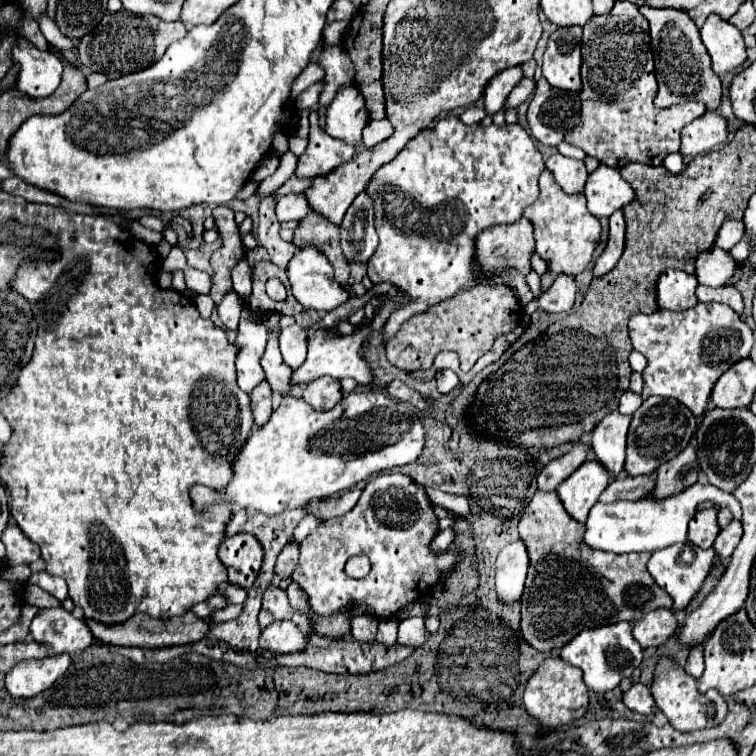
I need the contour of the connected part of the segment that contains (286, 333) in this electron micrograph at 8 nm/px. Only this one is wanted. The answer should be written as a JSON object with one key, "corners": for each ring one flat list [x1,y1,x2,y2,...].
{"corners":[[289,325,281,331,281,353,285,363,291,369,297,369,303,361,305,361,305,353,307,353,307,333,305,329,301,329,299,325]]}

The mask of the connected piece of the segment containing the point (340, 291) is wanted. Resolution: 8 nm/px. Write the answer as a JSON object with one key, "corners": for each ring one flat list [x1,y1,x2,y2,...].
{"corners":[[303,247,303,249,299,249,299,251,293,255,293,259,289,261,287,275,289,275,291,287,293,287,293,297,295,297,305,309,331,311,331,309,343,305,343,303,349,299,349,291,333,279,331,263,329,263,327,257,323,257,323,253,319,253,319,249,315,249,315,247]]}

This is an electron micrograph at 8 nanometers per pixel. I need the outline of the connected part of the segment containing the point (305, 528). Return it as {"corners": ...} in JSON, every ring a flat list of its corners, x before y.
{"corners":[[311,515,311,517,305,517,305,519,301,521,301,525,293,531,293,535,295,535,293,539,295,539,295,541,301,541,305,535,309,535,311,531,315,531,315,527,317,527,319,523,321,523,321,521,319,521,317,517,313,517,313,515]]}

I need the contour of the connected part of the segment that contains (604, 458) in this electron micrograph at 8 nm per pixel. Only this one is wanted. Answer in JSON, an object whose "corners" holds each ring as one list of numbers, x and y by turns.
{"corners":[[615,411,603,417,603,421,599,421,599,425,593,429,593,451,613,479,621,475,625,465,625,441,629,423,631,417]]}

